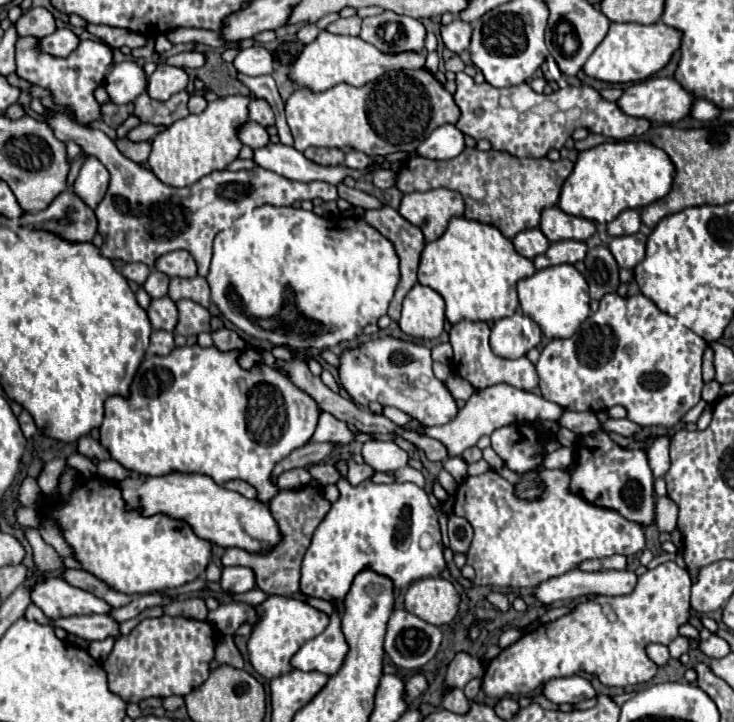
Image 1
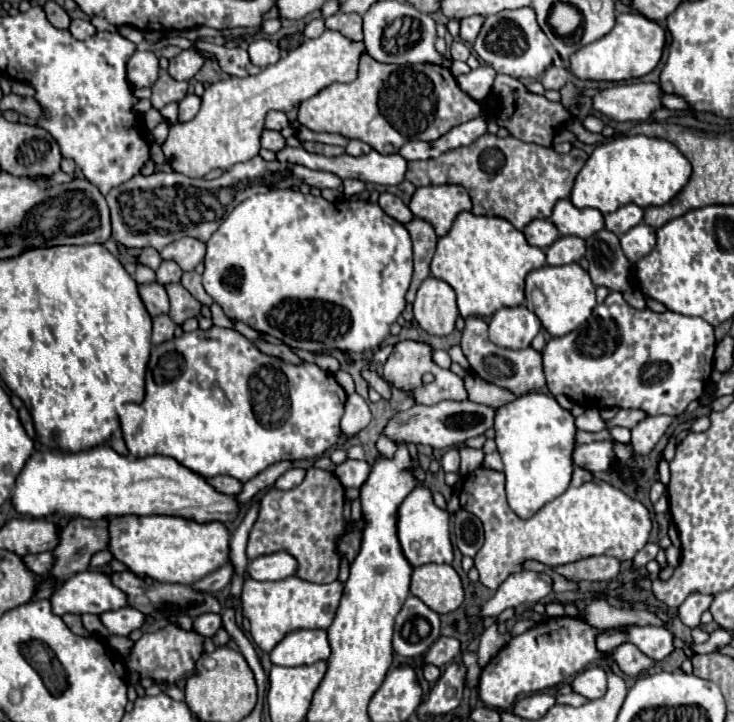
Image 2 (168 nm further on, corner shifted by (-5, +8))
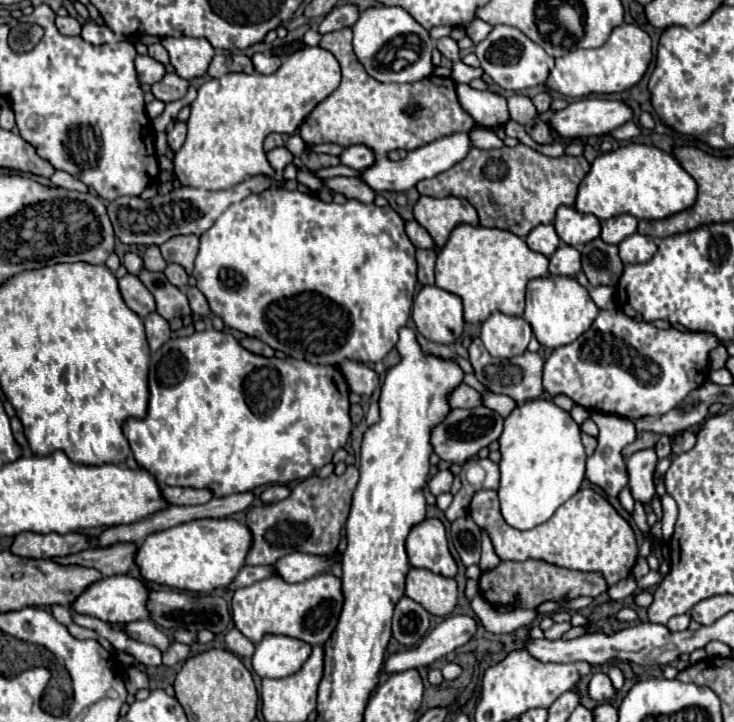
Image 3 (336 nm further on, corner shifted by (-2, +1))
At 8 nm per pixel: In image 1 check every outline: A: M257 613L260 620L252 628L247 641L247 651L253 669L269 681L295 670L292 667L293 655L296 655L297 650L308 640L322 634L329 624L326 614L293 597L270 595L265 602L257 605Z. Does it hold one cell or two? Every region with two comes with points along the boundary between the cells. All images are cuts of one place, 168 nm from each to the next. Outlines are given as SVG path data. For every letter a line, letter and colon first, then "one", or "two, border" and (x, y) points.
A: one

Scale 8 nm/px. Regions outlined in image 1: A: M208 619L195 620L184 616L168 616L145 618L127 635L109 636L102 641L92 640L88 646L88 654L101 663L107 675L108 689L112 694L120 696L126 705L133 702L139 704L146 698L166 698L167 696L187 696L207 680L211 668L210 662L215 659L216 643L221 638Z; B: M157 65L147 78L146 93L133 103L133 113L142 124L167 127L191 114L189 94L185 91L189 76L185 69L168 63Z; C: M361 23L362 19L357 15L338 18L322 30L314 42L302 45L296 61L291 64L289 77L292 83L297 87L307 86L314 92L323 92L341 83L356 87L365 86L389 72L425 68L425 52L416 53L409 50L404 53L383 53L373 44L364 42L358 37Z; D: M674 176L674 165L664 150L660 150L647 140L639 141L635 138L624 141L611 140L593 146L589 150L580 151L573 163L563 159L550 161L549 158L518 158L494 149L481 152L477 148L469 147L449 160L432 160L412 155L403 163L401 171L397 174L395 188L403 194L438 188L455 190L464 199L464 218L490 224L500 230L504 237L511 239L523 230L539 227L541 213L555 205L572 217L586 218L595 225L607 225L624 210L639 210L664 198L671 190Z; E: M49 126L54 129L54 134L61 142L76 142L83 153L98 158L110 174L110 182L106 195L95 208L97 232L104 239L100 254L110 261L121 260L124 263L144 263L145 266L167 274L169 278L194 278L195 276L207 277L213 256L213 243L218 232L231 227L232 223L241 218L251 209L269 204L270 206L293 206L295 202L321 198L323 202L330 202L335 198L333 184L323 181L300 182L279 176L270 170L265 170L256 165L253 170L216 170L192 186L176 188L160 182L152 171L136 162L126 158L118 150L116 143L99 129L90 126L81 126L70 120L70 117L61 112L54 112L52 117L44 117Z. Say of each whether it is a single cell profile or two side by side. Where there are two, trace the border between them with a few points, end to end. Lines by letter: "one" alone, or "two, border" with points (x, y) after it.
A: two, border (116, 637), (111, 650), (102, 663)
B: two, border (184, 91), (180, 90), (164, 101), (152, 98), (146, 93)
C: two, border (324, 29), (336, 34), (354, 34), (357, 36)
D: two, border (573, 163), (570, 173), (561, 185), (557, 204)
E: two, border (155, 268), (155, 262), (164, 253), (179, 248), (184, 249), (193, 258), (198, 275)

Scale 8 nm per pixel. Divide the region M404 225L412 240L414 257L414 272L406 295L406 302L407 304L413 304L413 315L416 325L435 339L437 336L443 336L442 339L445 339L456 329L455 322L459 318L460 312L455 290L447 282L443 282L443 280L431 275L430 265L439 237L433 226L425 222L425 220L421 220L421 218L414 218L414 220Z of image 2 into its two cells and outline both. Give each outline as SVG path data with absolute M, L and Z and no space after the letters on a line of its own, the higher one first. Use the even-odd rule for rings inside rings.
M414 218L414 220L404 225L412 240L414 257L414 272L409 291L406 295L407 304L411 304L415 301L419 286L431 275L430 265L439 237L433 229L433 226L425 222L425 220L421 220L421 218Z
M430 275L417 289L415 301L412 304L416 325L432 335L433 338L443 336L442 339L445 339L456 329L455 322L459 318L460 312L456 301L456 292L447 282Z

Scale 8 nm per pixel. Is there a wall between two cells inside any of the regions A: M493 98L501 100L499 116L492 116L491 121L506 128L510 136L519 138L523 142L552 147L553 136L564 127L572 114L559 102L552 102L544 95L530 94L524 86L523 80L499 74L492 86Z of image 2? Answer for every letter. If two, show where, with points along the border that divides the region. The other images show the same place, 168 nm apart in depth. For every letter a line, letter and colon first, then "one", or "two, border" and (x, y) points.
A: one

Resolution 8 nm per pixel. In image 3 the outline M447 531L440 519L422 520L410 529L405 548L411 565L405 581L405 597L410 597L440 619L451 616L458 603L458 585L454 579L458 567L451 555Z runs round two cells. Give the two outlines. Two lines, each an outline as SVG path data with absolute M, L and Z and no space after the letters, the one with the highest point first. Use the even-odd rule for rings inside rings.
M440 519L422 520L410 529L405 548L411 567L454 578L458 567L451 555L447 531Z
M411 567L405 581L405 597L410 597L440 619L451 616L458 603L458 585L452 577L428 569Z

